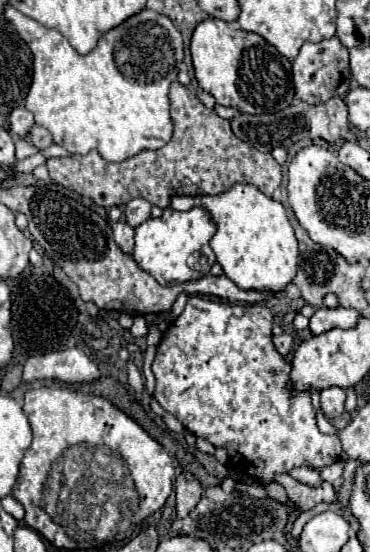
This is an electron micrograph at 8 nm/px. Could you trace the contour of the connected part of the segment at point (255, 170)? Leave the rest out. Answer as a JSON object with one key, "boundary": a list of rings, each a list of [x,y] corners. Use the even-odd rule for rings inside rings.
{"boundary":[[[173,82],[169,88],[169,100],[171,100],[171,120],[175,126],[173,138],[161,148],[161,150],[145,150],[137,156],[131,156],[125,162],[107,162],[103,160],[95,150],[91,150],[85,156],[67,156],[67,158],[47,158],[47,170],[53,182],[71,188],[73,192],[91,198],[95,204],[103,208],[113,206],[125,206],[133,198],[145,198],[151,204],[159,208],[169,208],[173,196],[205,196],[205,194],[219,194],[221,190],[227,190],[229,186],[237,182],[247,182],[257,186],[265,196],[271,196],[273,190],[281,184],[281,166],[273,160],[269,152],[259,152],[253,146],[239,140],[229,120],[223,120],[215,114],[215,110],[209,110],[203,106],[203,102],[197,98],[193,90],[187,90],[179,82]]]}

